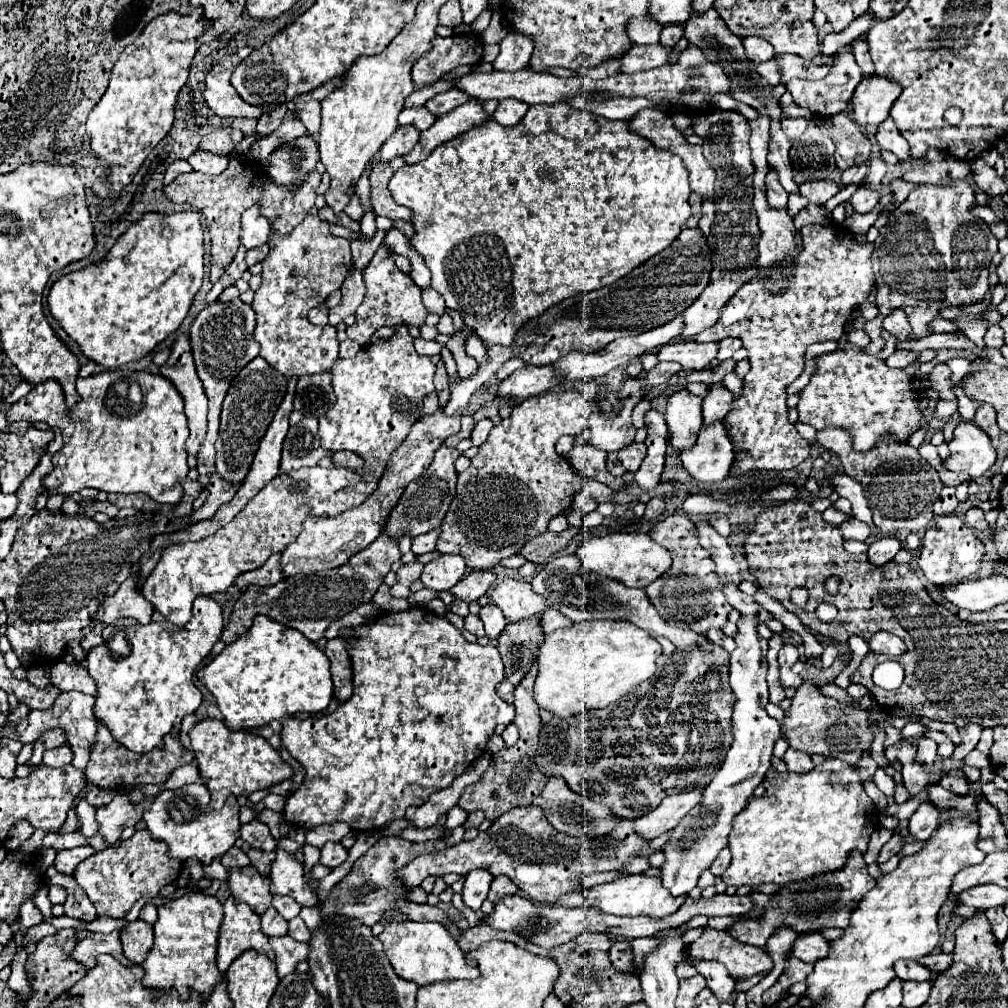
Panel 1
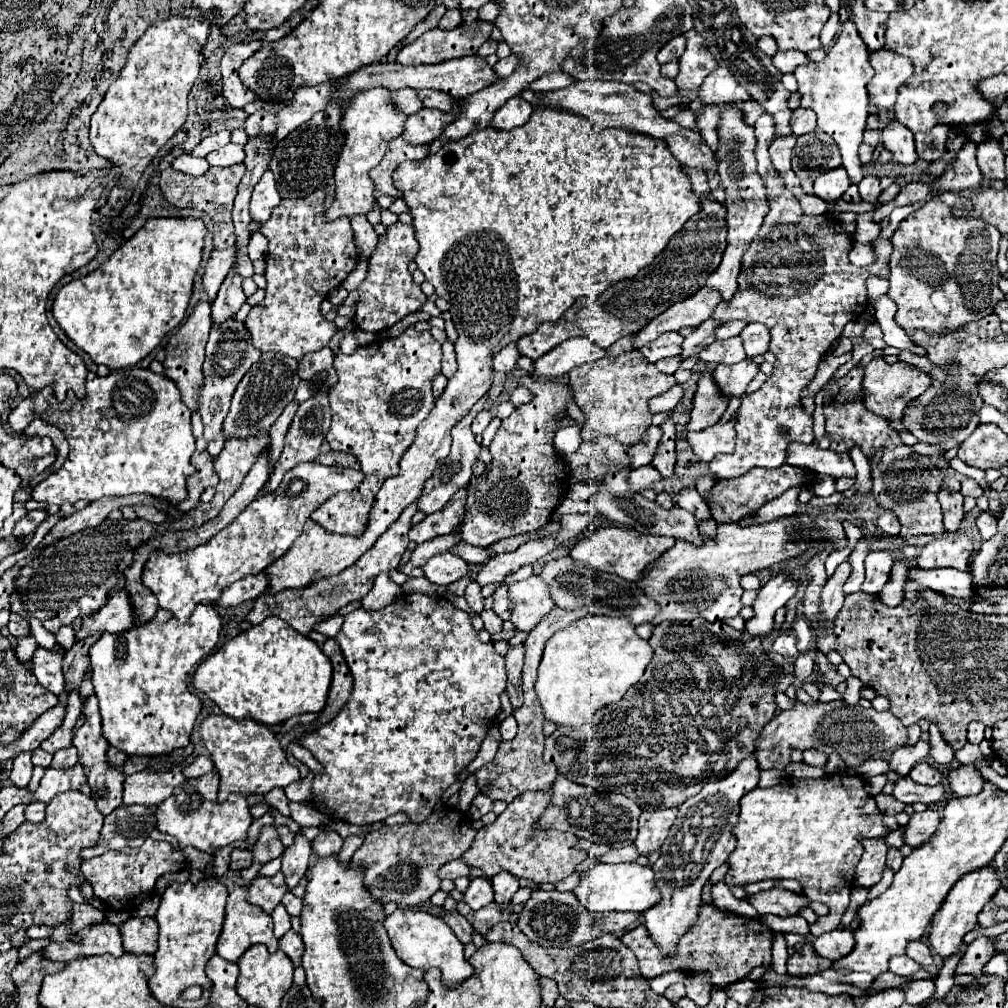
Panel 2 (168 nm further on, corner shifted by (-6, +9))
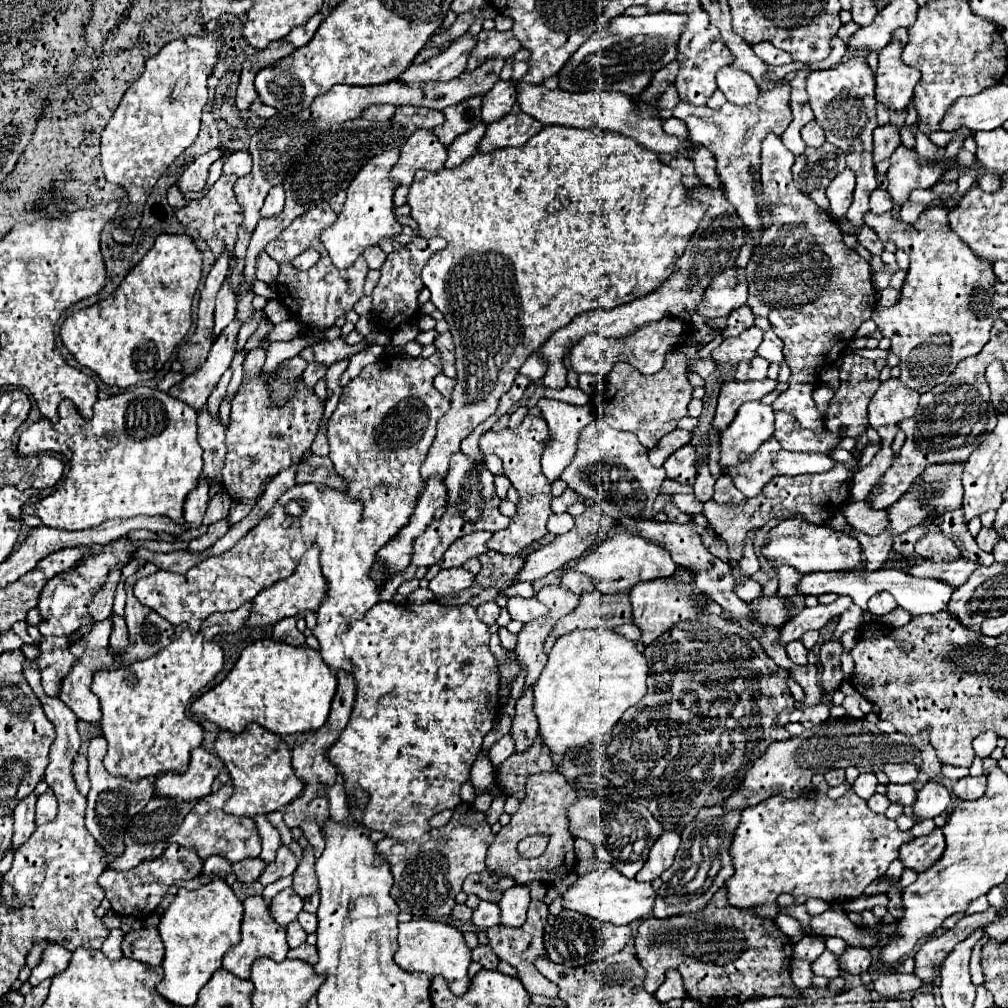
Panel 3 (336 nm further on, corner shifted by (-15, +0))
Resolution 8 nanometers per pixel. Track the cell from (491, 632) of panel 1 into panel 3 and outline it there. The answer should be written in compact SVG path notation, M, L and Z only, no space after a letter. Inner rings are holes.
M510 597L506 609L508 609L508 613L510 613L510 617L514 621L522 621L522 623L530 623L530 621L538 619L540 615L548 613L548 607L544 607L542 603L538 603L534 597L532 599Z

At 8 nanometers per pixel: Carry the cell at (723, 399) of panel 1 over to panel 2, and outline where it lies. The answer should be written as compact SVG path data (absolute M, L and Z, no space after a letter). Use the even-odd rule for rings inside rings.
M743 360L737 364L719 364L713 372L713 378L717 382L717 386L721 386L723 394L727 398L735 398L735 396L743 396L745 394L745 386L757 376L759 372L759 364L751 362L751 360Z

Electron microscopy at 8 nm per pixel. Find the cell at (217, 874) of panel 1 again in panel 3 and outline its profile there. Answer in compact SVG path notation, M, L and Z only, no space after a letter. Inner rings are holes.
M282 845L282 847L278 849L278 853L276 853L276 859L266 865L266 869L262 871L262 875L260 875L258 881L260 881L262 885L274 883L274 881L278 881L280 877L292 875L294 869L296 869L296 865L298 865L298 863L296 863L296 857L294 857L294 853L290 851L290 847L288 847L288 845Z

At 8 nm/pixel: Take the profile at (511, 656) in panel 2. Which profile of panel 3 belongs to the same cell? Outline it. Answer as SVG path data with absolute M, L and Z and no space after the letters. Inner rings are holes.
M528 687L528 691L524 691L524 695L516 701L516 717L510 729L516 741L516 751L526 751L538 735L538 723L536 723L536 715L532 707L534 707L532 687Z

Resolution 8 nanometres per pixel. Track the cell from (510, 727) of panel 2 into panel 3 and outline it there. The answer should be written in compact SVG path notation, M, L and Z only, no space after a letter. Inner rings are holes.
M506 733L496 745L492 745L492 749L490 749L490 761L492 761L492 765L496 767L496 765L500 765L504 759L508 759L512 753L516 751L516 743L512 743L512 735L510 733Z

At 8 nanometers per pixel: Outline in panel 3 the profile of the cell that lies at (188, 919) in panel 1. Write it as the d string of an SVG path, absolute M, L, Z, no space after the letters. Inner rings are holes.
M216 877L196 891L180 887L158 925L166 947L162 961L164 979L156 987L158 993L174 1005L196 1005L200 989L210 981L212 973L220 969L224 953L240 941L240 923L242 901L222 879Z

